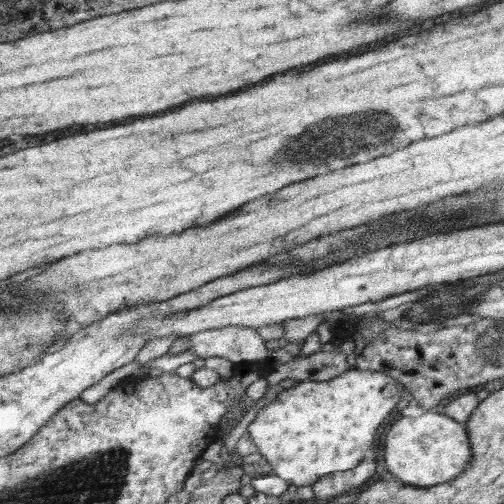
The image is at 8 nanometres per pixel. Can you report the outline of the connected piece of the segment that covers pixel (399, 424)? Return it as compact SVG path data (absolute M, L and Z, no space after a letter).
M427 412L417 417L401 417L394 421L383 439L383 460L385 460L386 471L397 477L403 484L412 488L425 488L435 486L453 480L464 472L465 466L471 460L471 445L467 443L467 433L462 423L455 422L447 415L437 412Z

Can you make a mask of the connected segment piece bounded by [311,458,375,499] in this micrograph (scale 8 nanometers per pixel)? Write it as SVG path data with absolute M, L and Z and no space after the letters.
M369 458L361 460L359 466L345 470L345 472L333 472L331 476L320 476L312 485L314 498L326 498L328 496L341 495L352 488L361 486L365 480L375 475L375 463Z

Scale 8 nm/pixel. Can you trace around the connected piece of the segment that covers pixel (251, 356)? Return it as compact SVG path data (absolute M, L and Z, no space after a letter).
M235 325L194 332L187 337L189 338L189 352L191 352L191 354L195 354L195 356L202 359L209 357L224 358L233 364L251 363L260 361L261 359L269 362L271 365L285 364L285 362L293 360L293 358L299 354L299 347L301 347L301 343L303 343L286 344L276 351L272 351L265 348L264 341L259 338L259 335L254 329Z

